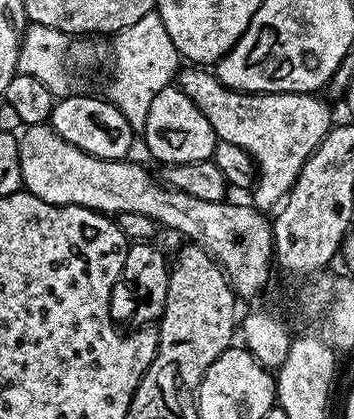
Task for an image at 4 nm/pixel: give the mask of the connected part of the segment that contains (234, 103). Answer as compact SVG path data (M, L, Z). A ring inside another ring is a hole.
M186 66L179 71L176 77L176 86L208 118L212 126L215 137L224 142L232 142L232 146L240 146L249 156L254 159L256 165L256 183L252 189L253 207L259 210L273 209L281 205L286 199L290 188L296 182L304 162L320 146L320 142L330 133L332 121L330 121L330 108L321 100L321 95L309 92L237 92L224 82L220 82L213 71L207 70L202 66Z

